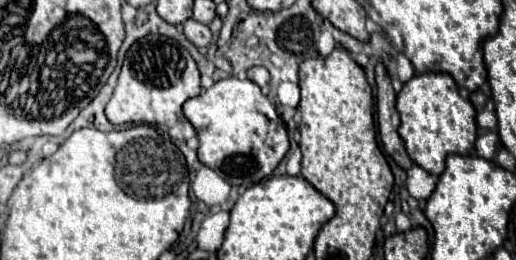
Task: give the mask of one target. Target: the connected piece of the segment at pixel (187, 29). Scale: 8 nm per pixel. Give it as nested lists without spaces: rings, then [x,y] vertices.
[[[188,18],[182,26],[184,26],[184,36],[186,36],[194,46],[202,48],[202,46],[208,46],[208,44],[212,42],[212,32],[210,32],[210,28],[208,28],[206,24],[200,24],[200,22]]]

